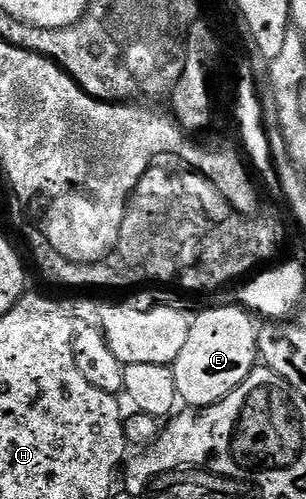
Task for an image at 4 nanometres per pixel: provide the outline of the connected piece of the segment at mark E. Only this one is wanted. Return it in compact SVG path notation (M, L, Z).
M234 303L206 309L191 320L188 343L184 343L174 369L179 398L187 406L201 407L224 399L256 368L258 329L253 320L249 312Z

